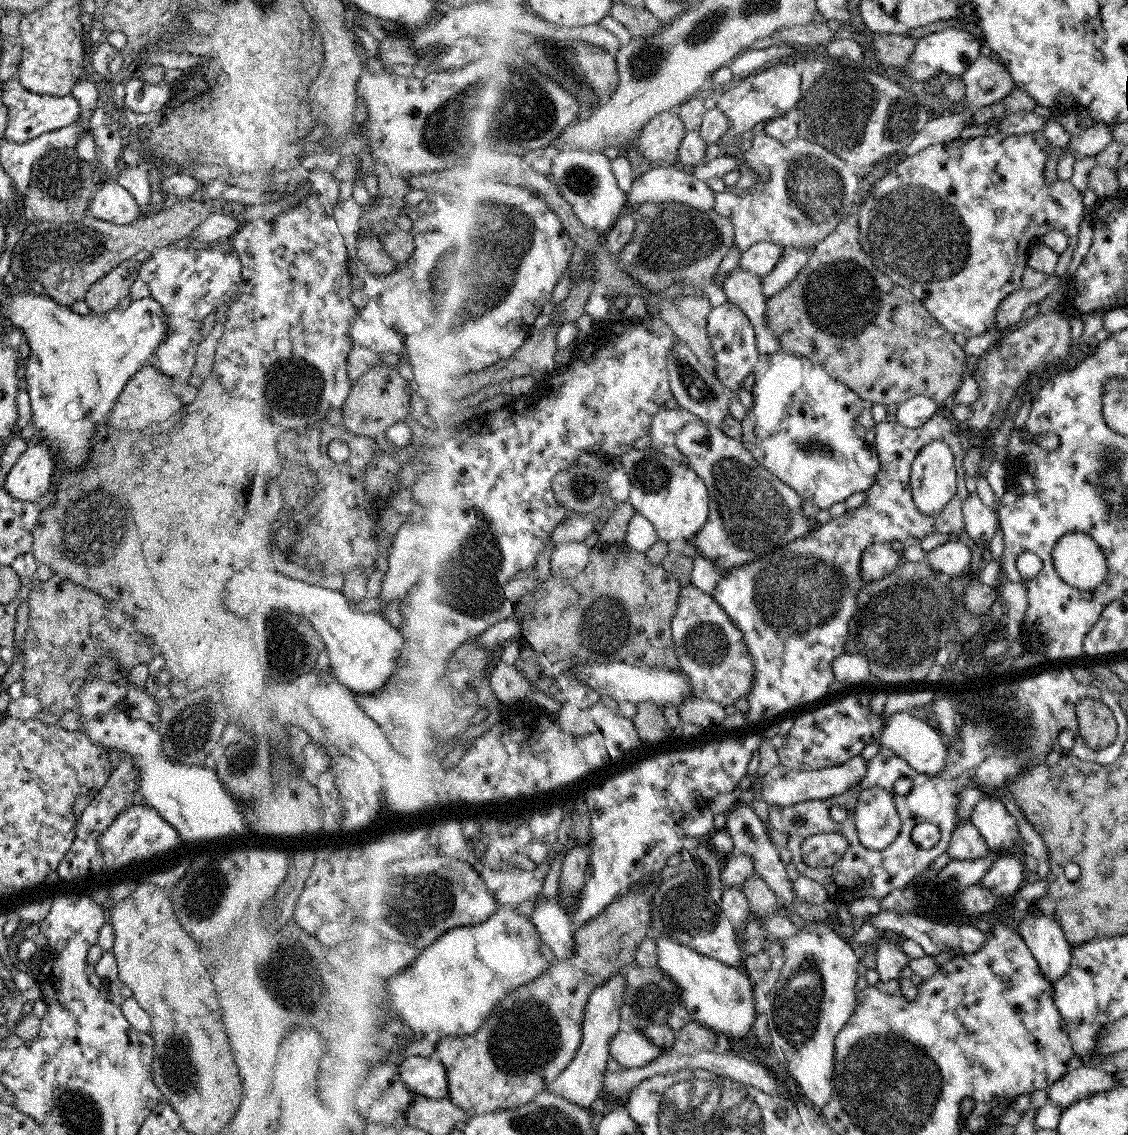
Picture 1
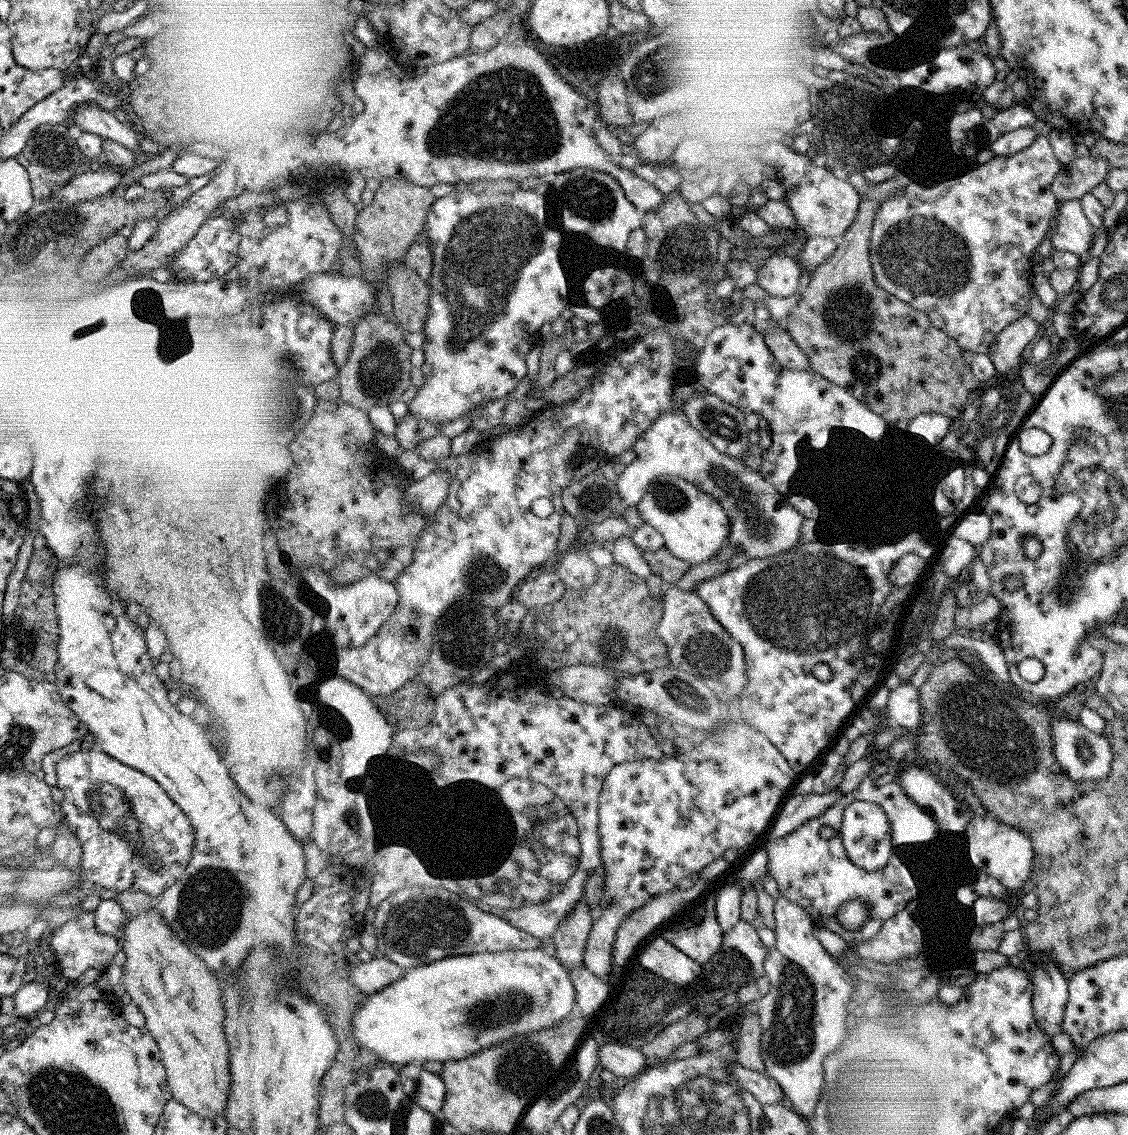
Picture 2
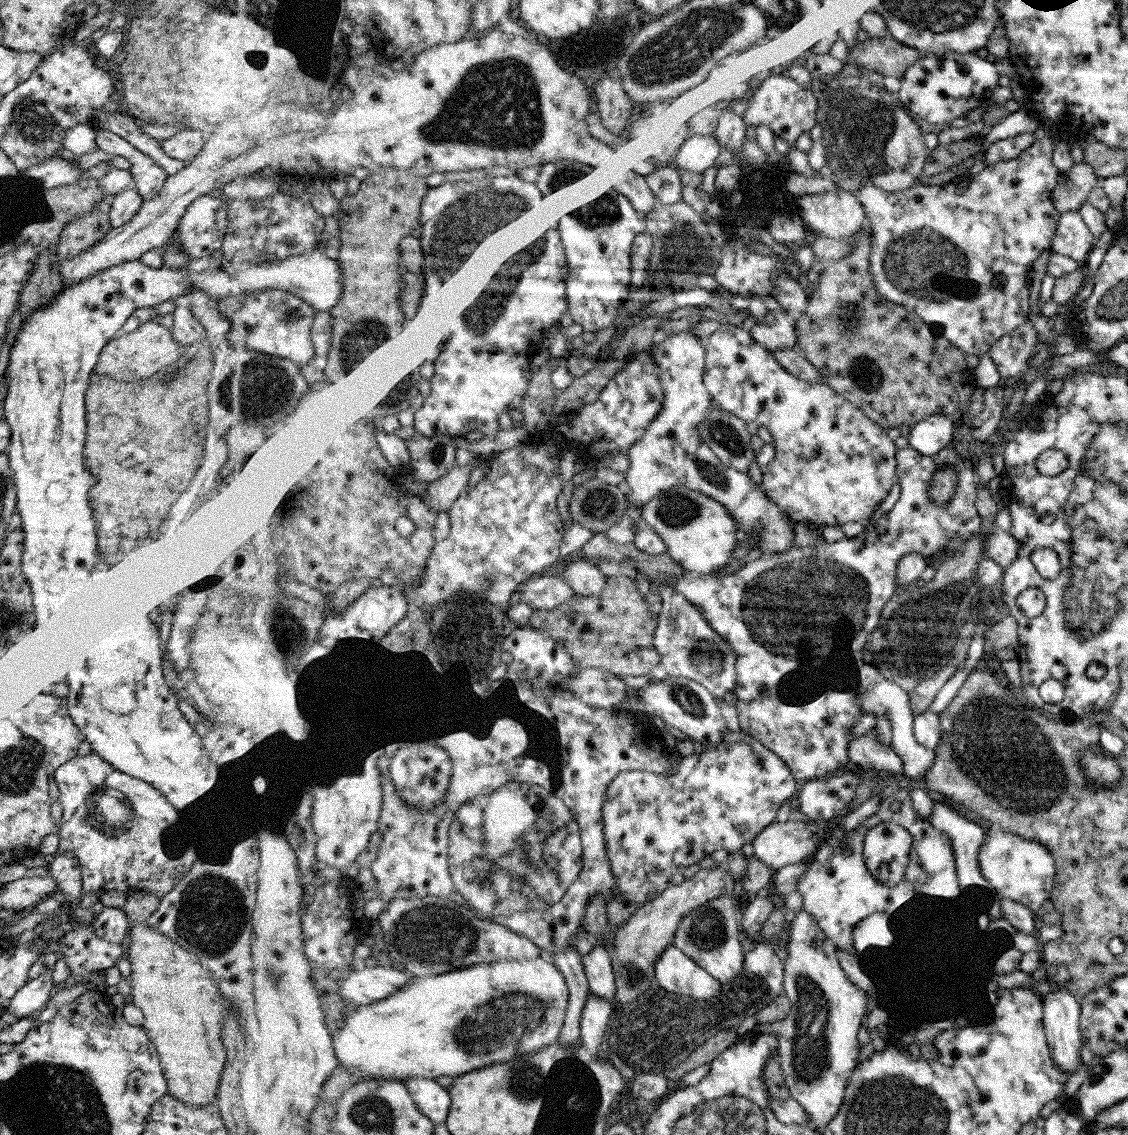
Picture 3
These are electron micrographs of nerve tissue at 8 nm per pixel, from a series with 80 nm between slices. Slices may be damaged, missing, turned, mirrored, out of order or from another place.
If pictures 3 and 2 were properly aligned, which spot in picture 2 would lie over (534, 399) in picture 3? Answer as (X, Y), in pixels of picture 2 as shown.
(529, 390)

